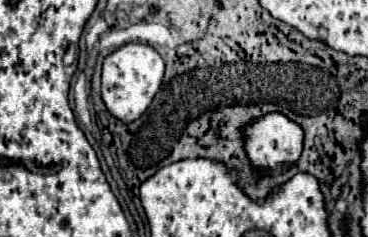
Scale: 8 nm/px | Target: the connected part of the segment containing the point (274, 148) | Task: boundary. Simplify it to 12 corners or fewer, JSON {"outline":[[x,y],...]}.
{"outline":[[279,112],[245,130],[259,168],[285,170],[303,150],[303,128]]}

